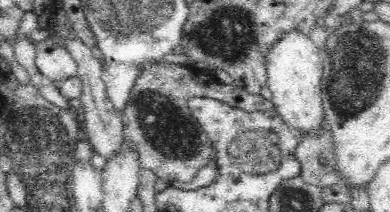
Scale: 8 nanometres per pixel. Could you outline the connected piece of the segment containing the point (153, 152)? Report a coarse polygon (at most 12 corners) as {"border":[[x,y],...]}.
{"border":[[145,66],[121,113],[141,167],[172,186],[215,164],[189,109],[270,100],[201,66]]}

